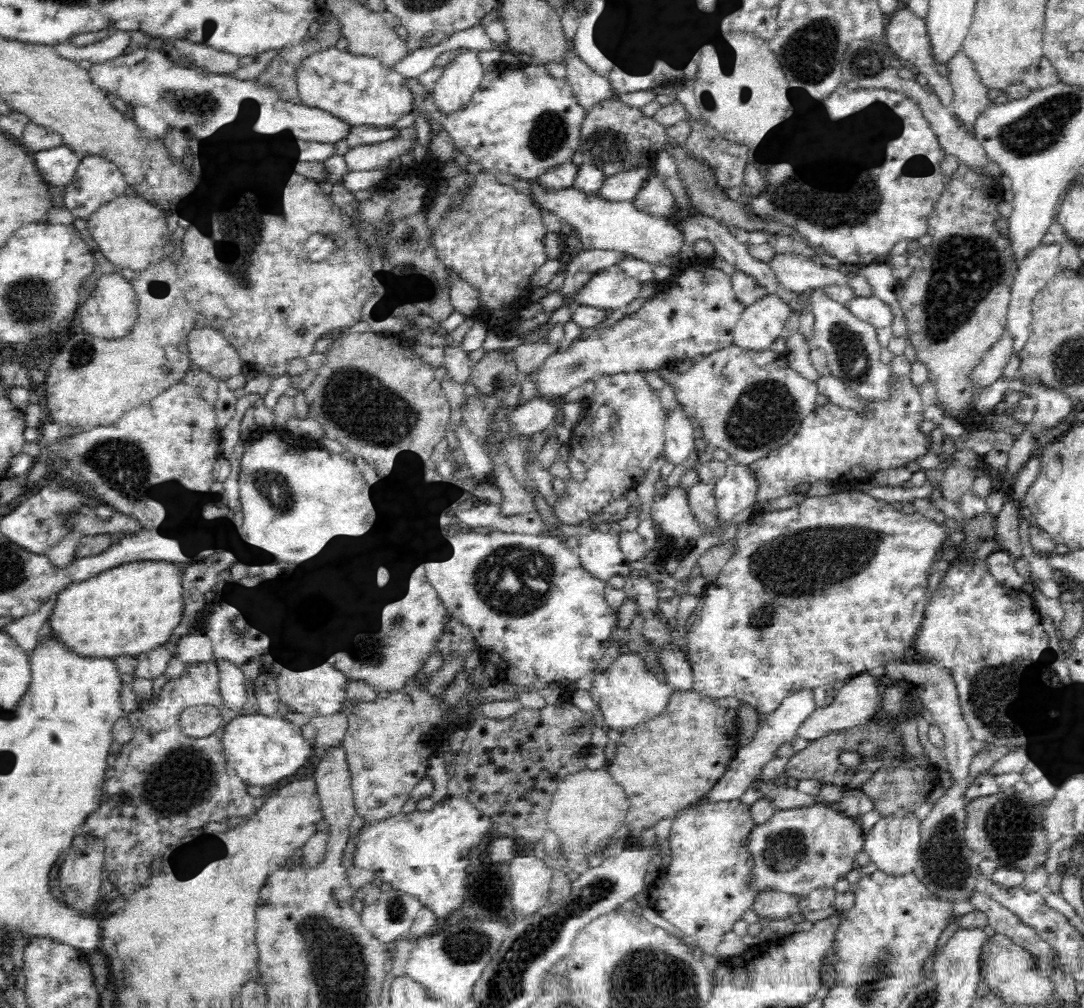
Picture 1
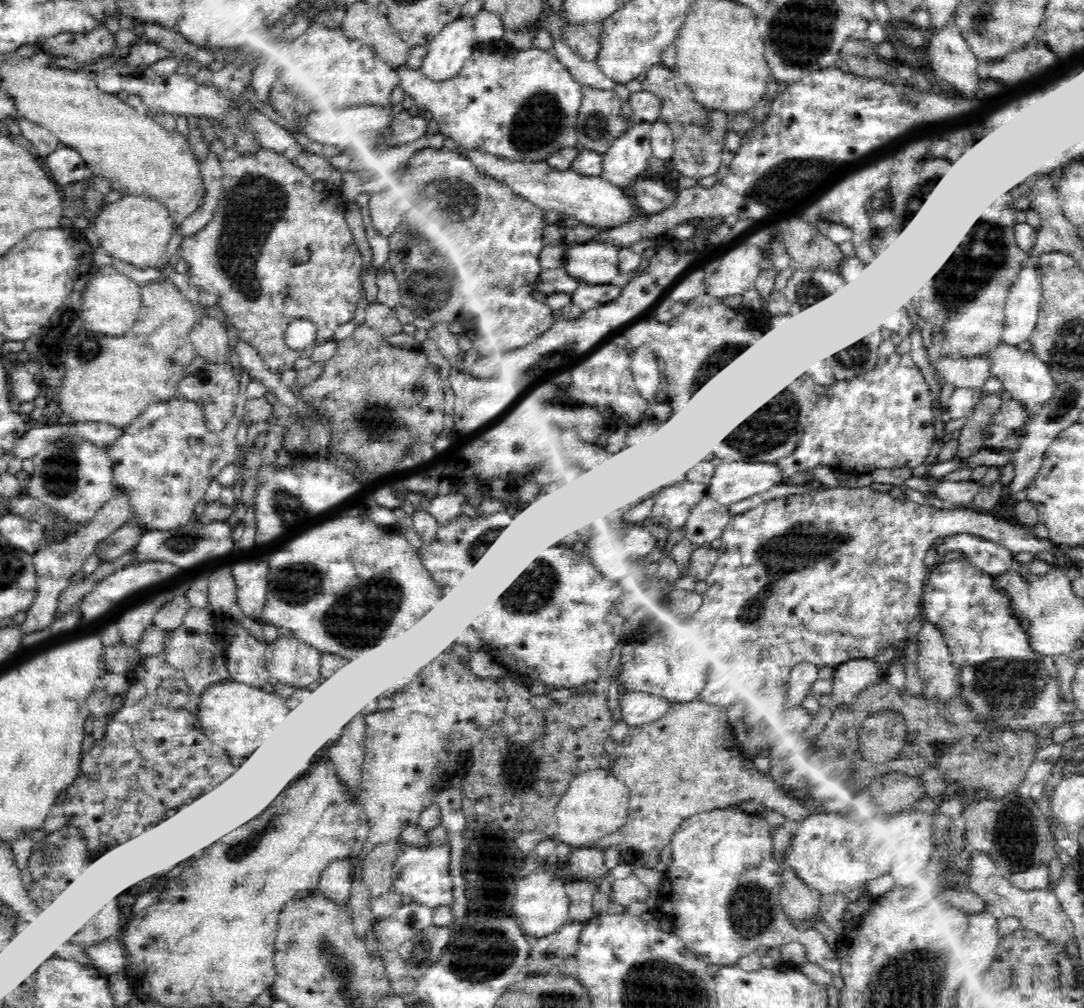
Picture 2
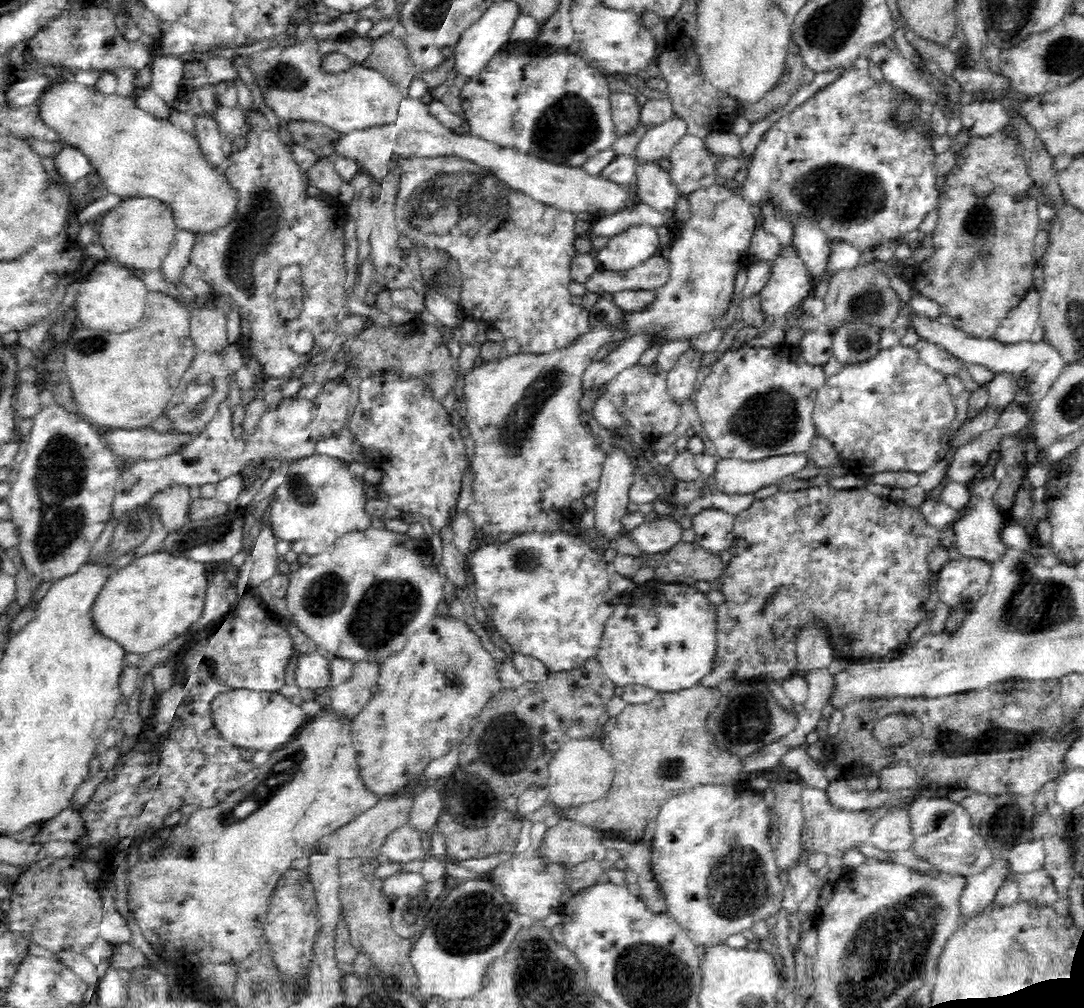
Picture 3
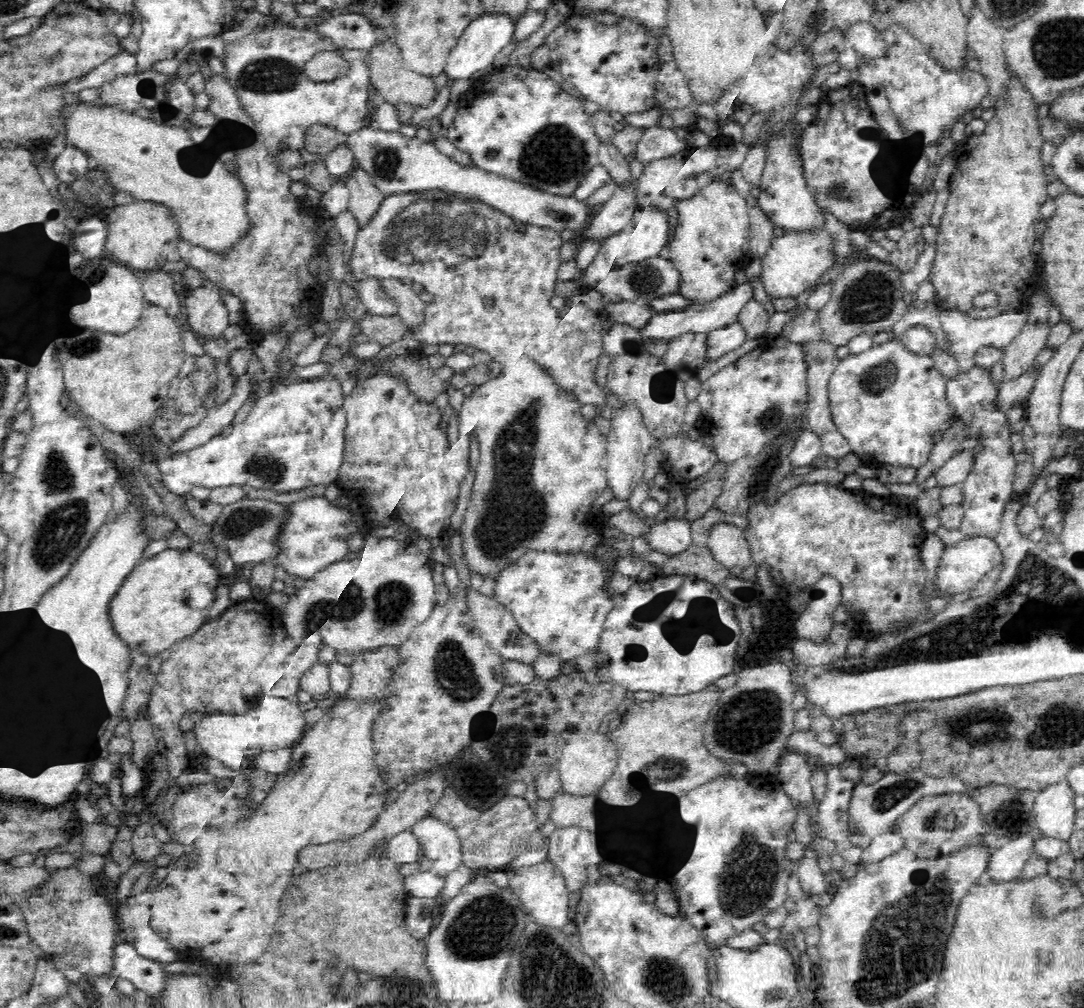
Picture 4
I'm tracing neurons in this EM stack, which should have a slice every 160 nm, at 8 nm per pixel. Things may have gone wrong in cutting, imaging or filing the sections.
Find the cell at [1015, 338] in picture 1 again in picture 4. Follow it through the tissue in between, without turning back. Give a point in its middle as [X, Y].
[965, 335]

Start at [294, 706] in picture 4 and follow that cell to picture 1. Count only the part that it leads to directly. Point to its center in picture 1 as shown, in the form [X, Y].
[263, 750]

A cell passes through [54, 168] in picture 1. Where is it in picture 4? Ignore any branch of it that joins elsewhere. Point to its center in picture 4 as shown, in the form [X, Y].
[73, 164]

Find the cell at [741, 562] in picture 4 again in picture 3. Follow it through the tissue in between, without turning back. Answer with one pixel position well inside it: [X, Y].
[714, 529]

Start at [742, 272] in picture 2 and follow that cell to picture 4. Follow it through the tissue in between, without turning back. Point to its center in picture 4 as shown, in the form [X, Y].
[797, 259]

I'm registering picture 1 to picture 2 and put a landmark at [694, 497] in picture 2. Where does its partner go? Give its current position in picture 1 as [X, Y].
[694, 500]

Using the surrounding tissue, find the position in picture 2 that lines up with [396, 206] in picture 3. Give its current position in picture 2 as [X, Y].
[385, 220]

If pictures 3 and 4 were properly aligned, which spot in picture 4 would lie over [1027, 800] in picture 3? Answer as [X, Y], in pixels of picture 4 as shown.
[1035, 794]

